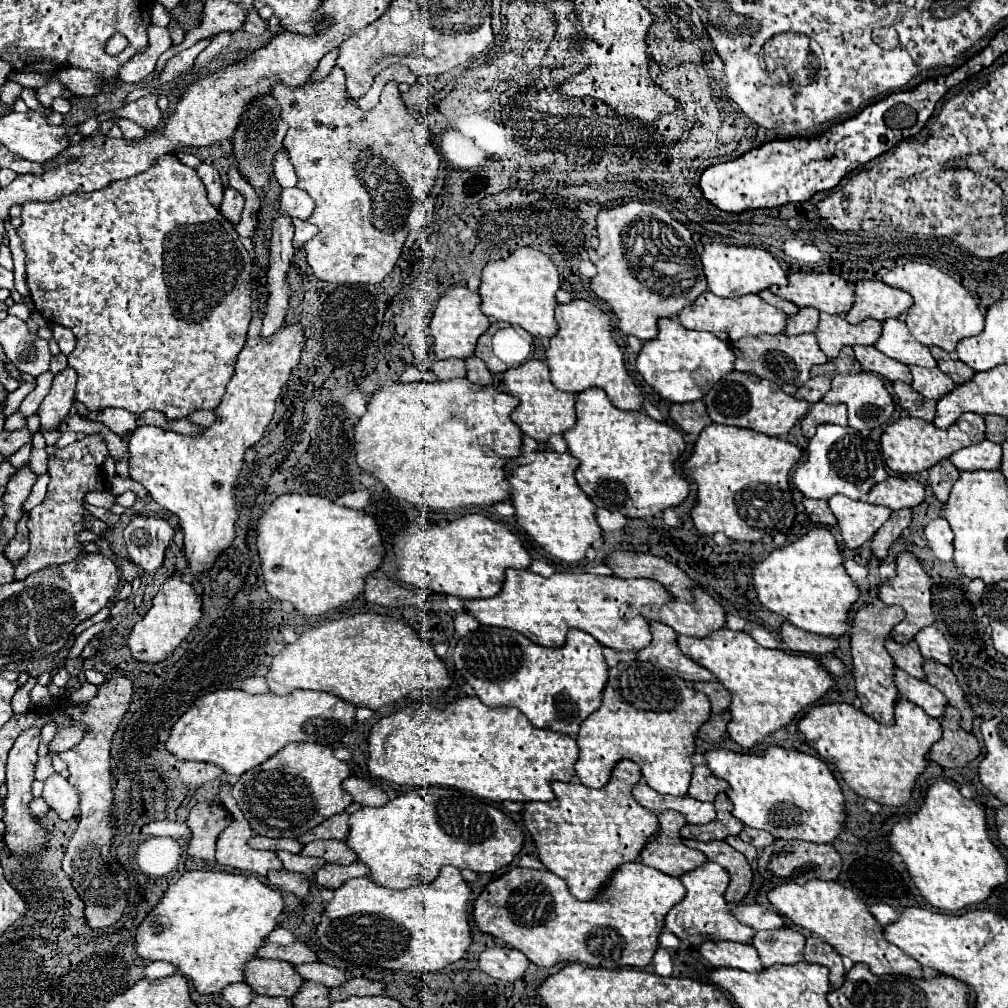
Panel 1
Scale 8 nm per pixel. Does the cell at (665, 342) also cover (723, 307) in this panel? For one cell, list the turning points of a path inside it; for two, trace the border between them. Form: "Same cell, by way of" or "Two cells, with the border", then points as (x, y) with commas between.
Two cells, with the border (677, 317), (681, 324), (689, 330), (712, 332), (719, 340), (732, 343)

